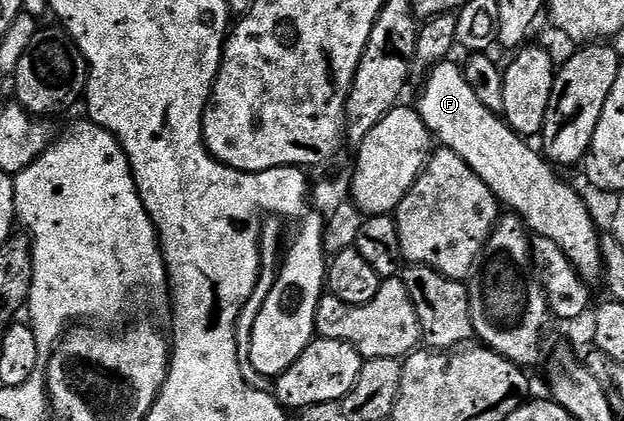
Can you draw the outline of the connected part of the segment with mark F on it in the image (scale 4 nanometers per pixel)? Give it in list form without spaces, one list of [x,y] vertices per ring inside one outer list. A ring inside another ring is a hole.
[[[446,59],[433,66],[424,78],[425,90],[419,104],[423,123],[444,148],[455,151],[455,155],[487,183],[498,202],[509,208],[506,210],[525,222],[530,234],[559,243],[563,255],[571,259],[575,271],[585,282],[600,282],[603,277],[601,237],[584,199],[553,174],[554,166],[536,148],[533,150],[528,140],[518,137],[498,114],[479,103],[475,91],[467,87],[462,66],[451,62]]]

